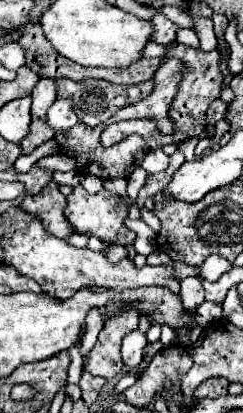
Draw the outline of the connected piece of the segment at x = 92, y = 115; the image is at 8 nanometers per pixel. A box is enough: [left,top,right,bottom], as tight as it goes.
[55,79,153,127]

